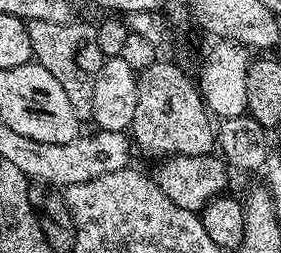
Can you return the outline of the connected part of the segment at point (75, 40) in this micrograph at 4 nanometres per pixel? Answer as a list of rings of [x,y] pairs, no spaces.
[[[25,20],[28,29],[28,41],[32,41],[34,59],[64,88],[64,93],[72,105],[72,113],[76,113],[79,121],[86,121],[93,113],[93,86],[104,62],[100,53],[100,44],[96,41],[97,26],[92,22],[57,23],[56,21]]]

